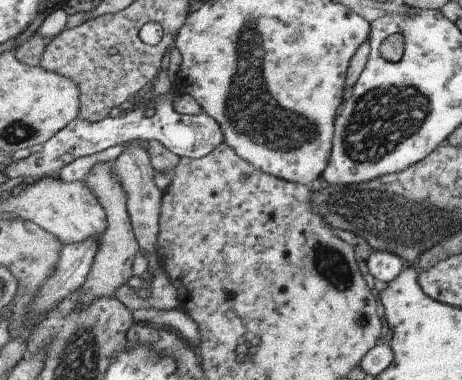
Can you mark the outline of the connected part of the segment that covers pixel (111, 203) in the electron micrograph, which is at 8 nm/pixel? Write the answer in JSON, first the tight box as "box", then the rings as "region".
{"box":[81,163,141,304],"region":[[[97,163],[87,173],[85,180],[88,187],[93,189],[103,210],[108,216],[108,228],[105,234],[100,237],[100,249],[93,265],[91,274],[87,282],[81,289],[84,291],[82,296],[86,304],[91,304],[96,298],[113,296],[113,293],[124,284],[127,284],[132,277],[133,263],[137,253],[141,252],[140,244],[135,236],[134,226],[128,213],[128,198],[123,187],[120,185],[116,174],[112,171],[112,163]]]}

